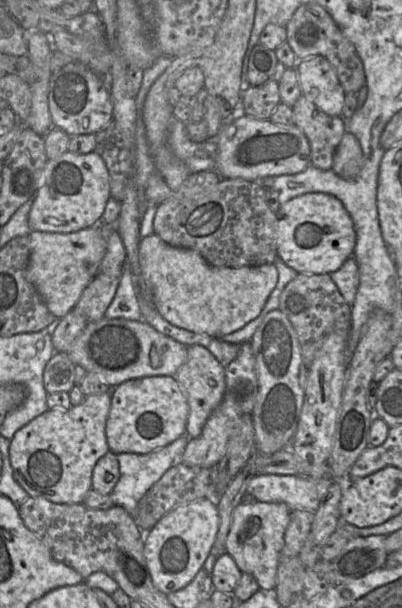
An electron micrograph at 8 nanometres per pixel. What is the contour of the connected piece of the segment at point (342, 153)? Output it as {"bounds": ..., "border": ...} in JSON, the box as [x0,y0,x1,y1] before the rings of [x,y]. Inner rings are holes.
{"bounds":[333,131,363,180],"border":[[[347,131],[337,150],[333,170],[340,177],[352,180],[358,176],[363,165],[363,151],[358,138]]]}

